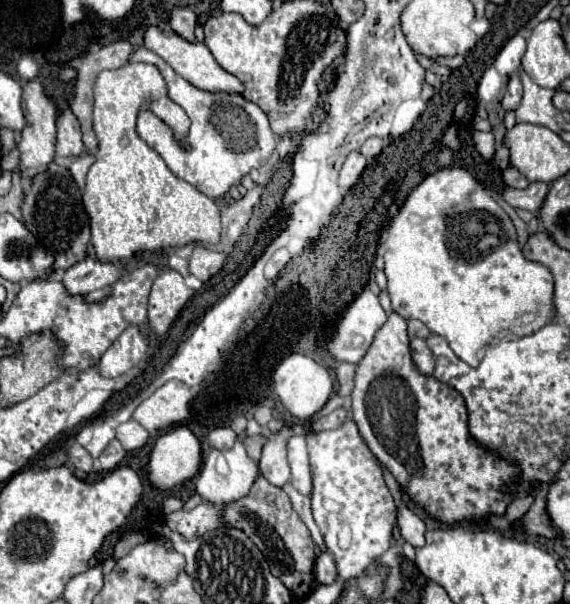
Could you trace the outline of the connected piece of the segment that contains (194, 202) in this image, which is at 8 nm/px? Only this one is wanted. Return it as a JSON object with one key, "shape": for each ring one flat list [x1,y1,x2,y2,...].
{"shape":[[125,64,115,70,103,70,95,84,93,84,93,132,97,134,99,146,95,152,95,162,87,172,87,184,83,190,83,206,91,220,91,242,95,246,97,258,103,262,113,260,127,260,137,252,145,250,173,250,179,246,187,246,191,242,203,242,203,244,219,244,221,240,221,208,217,208,217,202,207,198,205,194,197,192,195,186,179,180,163,162,163,158,151,150,135,132,135,118,137,110,143,102,151,102,151,110,165,120,177,134,177,138,183,138,189,128,189,118,185,112,169,102,167,98,167,86,161,78,159,70,153,64]]}

